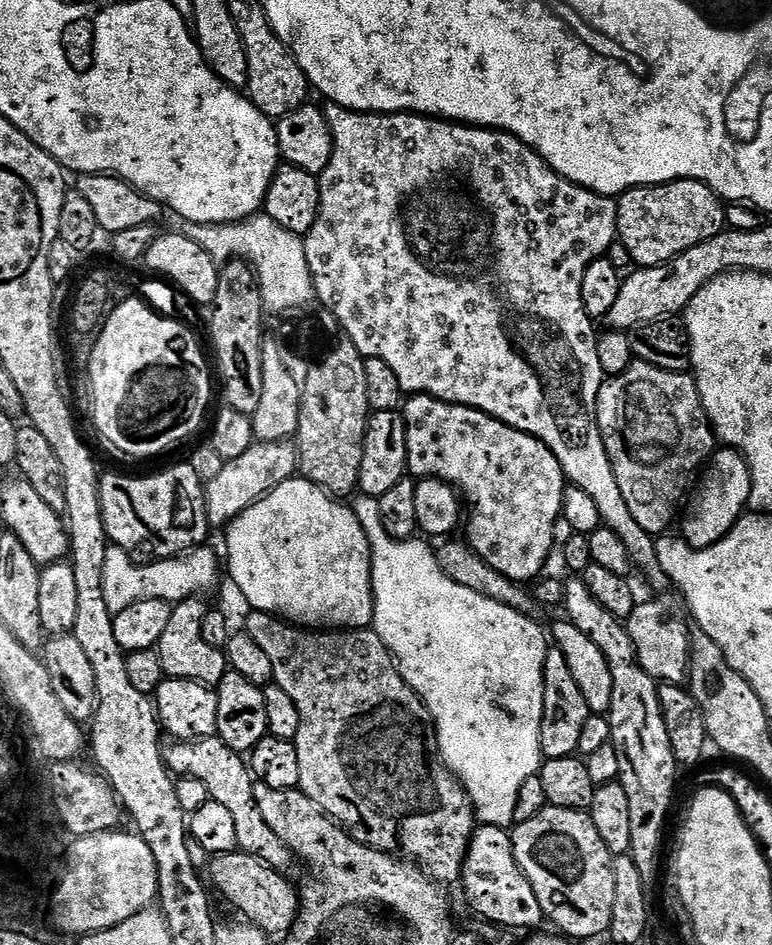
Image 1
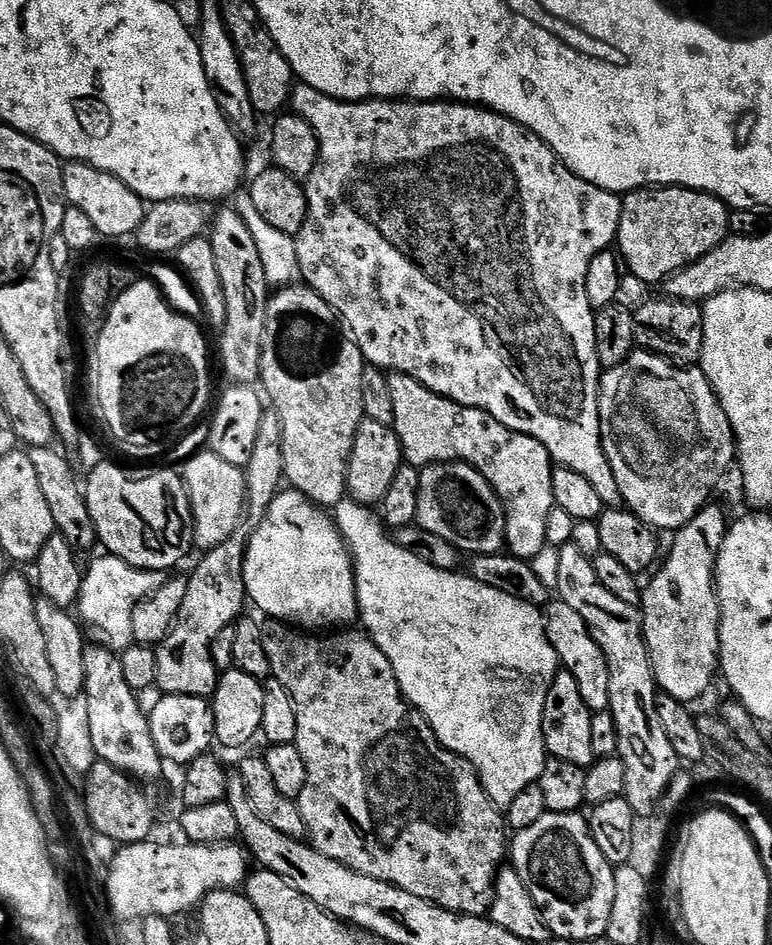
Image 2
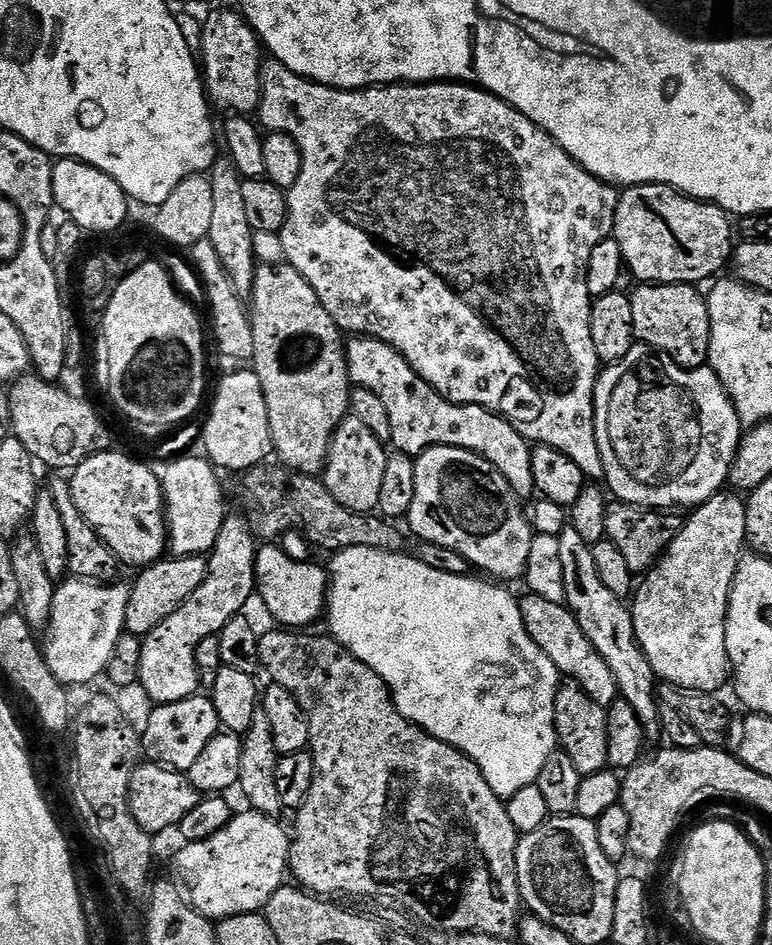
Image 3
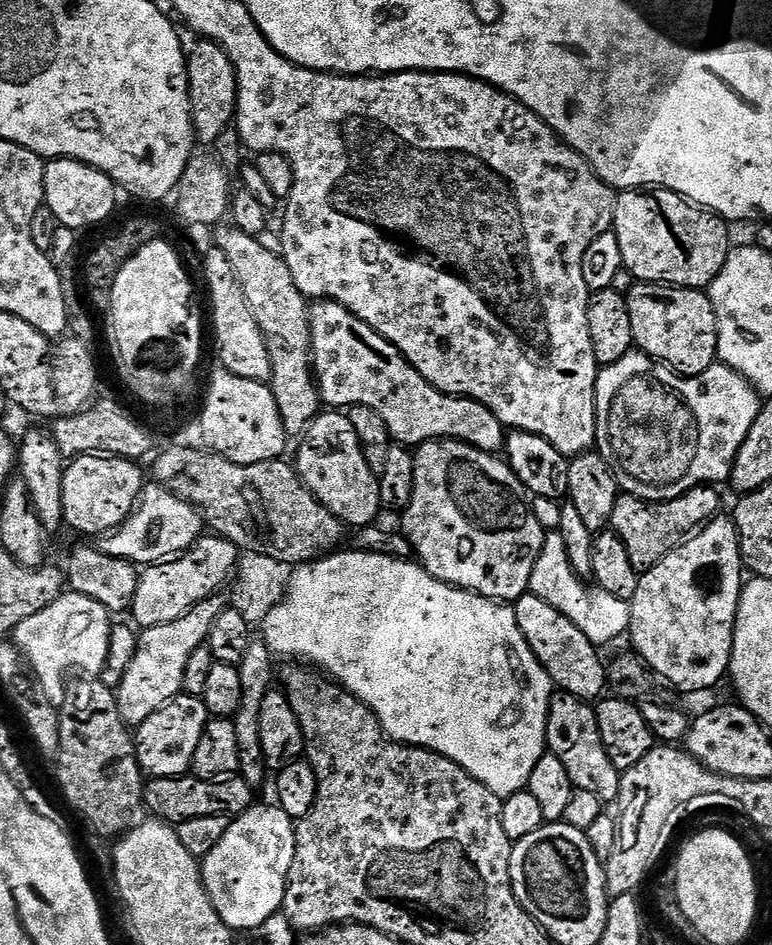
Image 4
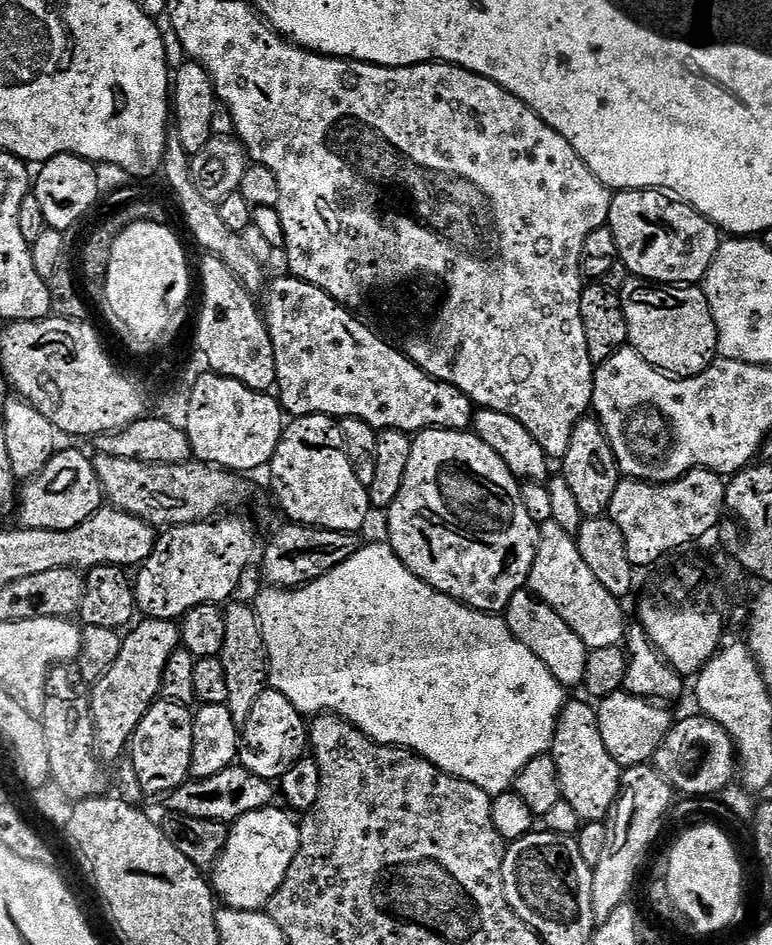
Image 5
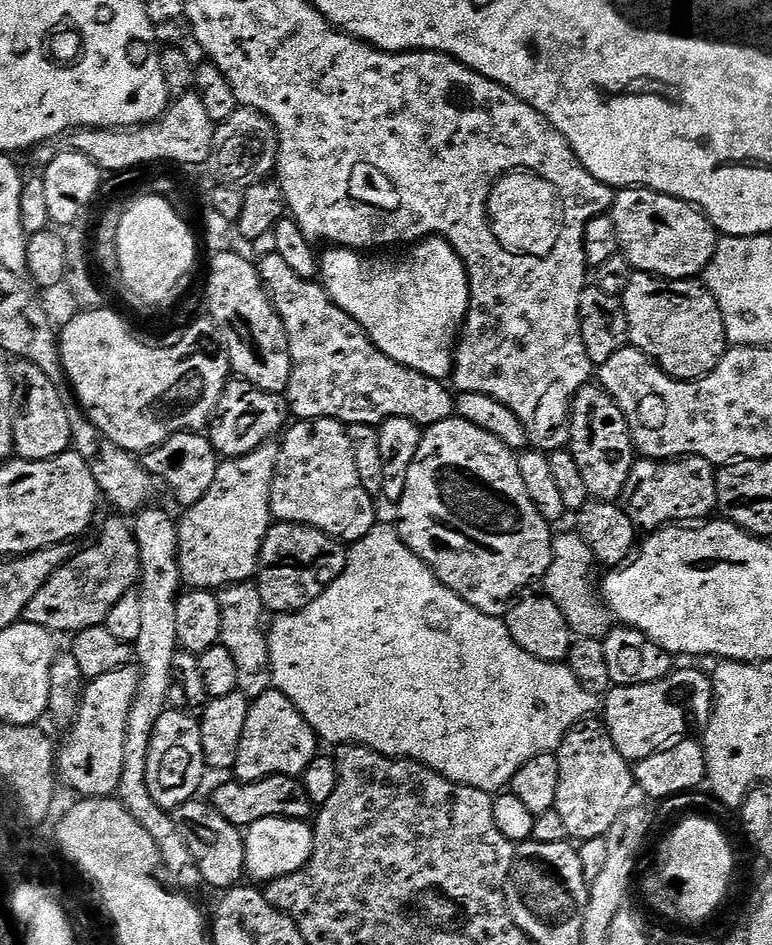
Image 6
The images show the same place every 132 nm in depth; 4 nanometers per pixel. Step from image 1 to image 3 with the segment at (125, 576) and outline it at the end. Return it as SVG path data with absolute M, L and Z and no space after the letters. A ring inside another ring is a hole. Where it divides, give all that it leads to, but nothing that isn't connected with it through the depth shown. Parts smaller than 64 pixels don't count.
M65 579L57 587L50 610L48 626L42 636L46 663L54 678L64 686L88 684L105 675L110 654L118 646L118 638L125 635L126 606L130 591L127 583L93 584L90 580Z

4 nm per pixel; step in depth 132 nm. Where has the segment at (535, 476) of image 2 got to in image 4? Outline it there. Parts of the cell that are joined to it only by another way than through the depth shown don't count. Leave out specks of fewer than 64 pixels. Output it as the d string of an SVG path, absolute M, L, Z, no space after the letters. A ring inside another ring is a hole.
M318 300L311 305L312 318L312 367L320 399L329 409L349 410L356 405L370 407L382 416L388 427L389 437L400 446L419 446L427 440L463 440L484 452L499 453L504 447L504 424L486 406L464 396L448 396L439 392L394 345L362 322L350 310L334 300Z

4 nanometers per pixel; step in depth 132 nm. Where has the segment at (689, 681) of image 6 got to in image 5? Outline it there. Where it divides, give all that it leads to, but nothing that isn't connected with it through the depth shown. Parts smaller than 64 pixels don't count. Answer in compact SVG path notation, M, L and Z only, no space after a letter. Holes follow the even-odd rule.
M618 691L603 697L598 704L600 733L606 748L621 766L644 766L655 757L656 751L664 745L664 739L674 726L674 719L667 707L644 700L641 696L631 696L626 691Z

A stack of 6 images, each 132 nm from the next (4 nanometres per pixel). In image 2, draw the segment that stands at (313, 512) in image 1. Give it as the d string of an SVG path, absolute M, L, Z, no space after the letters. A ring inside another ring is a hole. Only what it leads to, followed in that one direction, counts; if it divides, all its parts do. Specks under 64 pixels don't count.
M281 490L276 493L274 502L270 502L270 506L264 509L264 517L255 525L256 529L251 529L248 537L248 547L244 549L244 590L247 599L251 603L253 600L268 615L268 618L271 618L273 621L283 622L300 630L340 630L345 626L351 625L348 623L351 620L355 621L360 611L360 604L356 600L356 569L352 563L351 551L341 535L335 519L329 513L327 516L324 512L327 511L321 505L308 500L301 492Z

